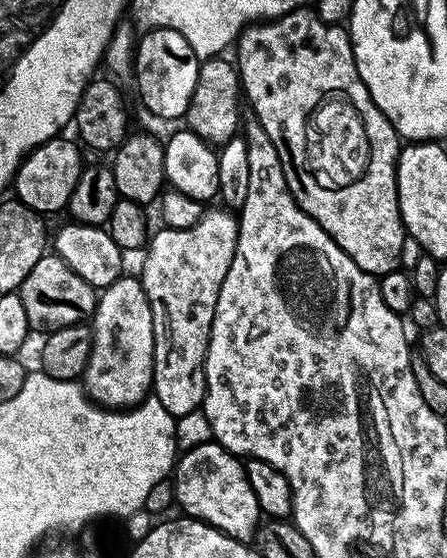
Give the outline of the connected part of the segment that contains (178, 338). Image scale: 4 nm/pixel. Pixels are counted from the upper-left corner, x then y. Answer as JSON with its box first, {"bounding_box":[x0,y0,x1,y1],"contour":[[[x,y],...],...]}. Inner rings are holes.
{"bounding_box":[139,209,238,419],"contour":[[[206,209],[199,224],[191,224],[189,230],[161,228],[148,239],[144,251],[145,263],[139,277],[141,287],[147,292],[153,321],[153,388],[152,397],[167,408],[176,419],[187,412],[202,409],[205,401],[205,357],[211,336],[211,324],[215,320],[215,304],[219,300],[219,288],[223,288],[223,276],[231,268],[231,260],[237,247],[238,215],[232,209]]]}

